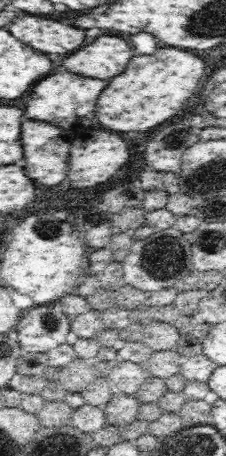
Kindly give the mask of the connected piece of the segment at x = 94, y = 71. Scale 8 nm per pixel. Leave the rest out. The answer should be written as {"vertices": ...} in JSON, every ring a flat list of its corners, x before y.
{"vertices":[[99,36,93,44,81,46,65,60,65,66,73,74,91,78,113,78,121,74,131,58,131,48,123,38]]}

